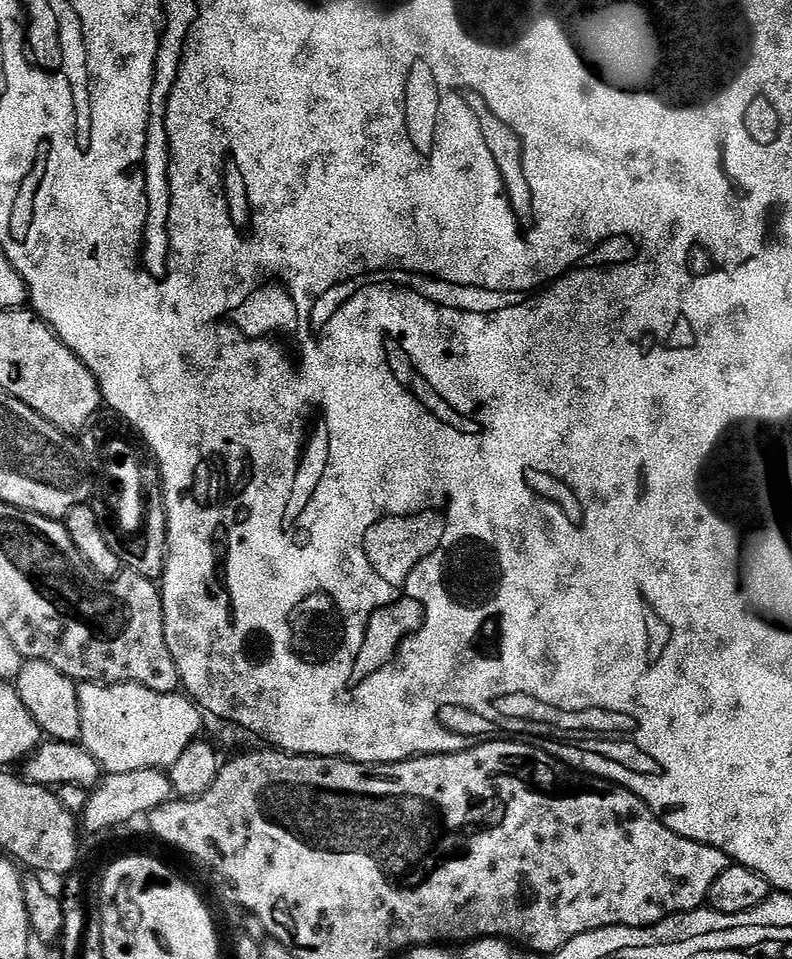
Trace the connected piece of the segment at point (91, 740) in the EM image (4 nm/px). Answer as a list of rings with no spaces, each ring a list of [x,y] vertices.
[[[89,684],[77,687],[78,710],[80,711],[79,743],[96,759],[105,773],[125,772],[126,770],[146,770],[159,768],[167,770],[178,762],[182,750],[197,739],[200,732],[199,707],[187,695],[176,692],[155,692],[137,684]]]

